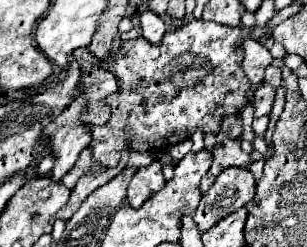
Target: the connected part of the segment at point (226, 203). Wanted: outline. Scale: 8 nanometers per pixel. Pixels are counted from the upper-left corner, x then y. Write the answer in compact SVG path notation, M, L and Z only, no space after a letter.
M224 169L208 193L202 197L192 219L200 231L210 229L222 217L246 205L256 193L256 183L250 169Z

